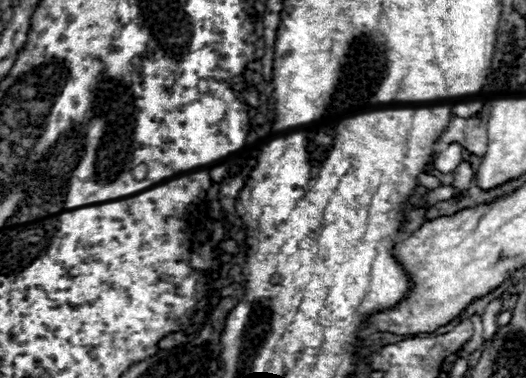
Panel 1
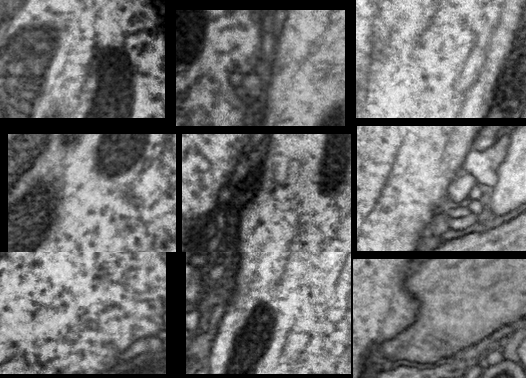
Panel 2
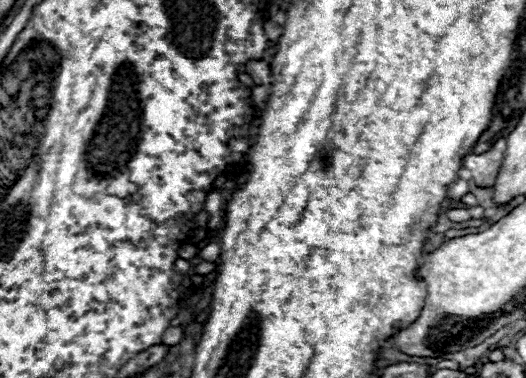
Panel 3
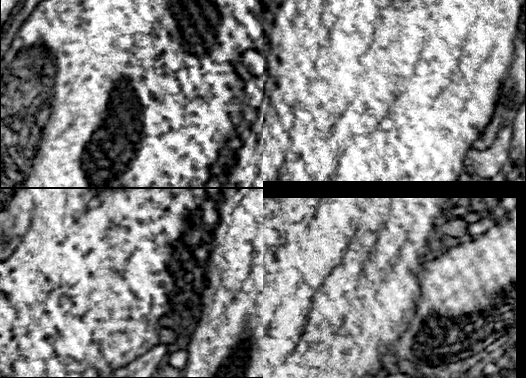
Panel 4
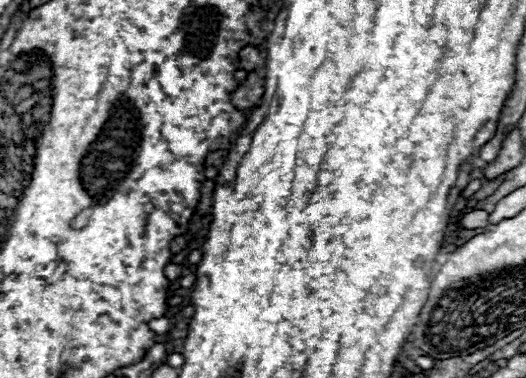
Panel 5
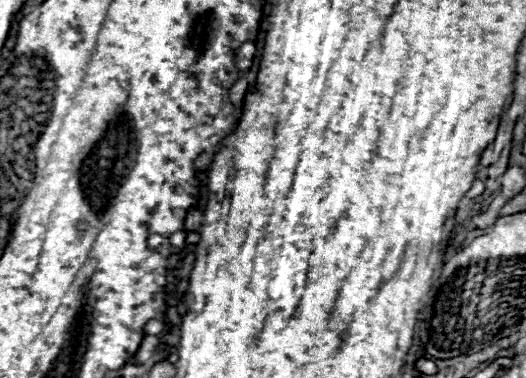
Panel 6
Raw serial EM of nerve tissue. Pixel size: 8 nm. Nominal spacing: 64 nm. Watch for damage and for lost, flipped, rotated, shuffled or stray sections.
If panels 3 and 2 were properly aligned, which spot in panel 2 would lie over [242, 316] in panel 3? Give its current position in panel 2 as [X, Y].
[252, 312]

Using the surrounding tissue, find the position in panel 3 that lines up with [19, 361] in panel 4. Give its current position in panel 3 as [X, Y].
[20, 362]

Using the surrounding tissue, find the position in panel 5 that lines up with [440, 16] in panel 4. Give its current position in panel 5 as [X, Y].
[442, 24]

